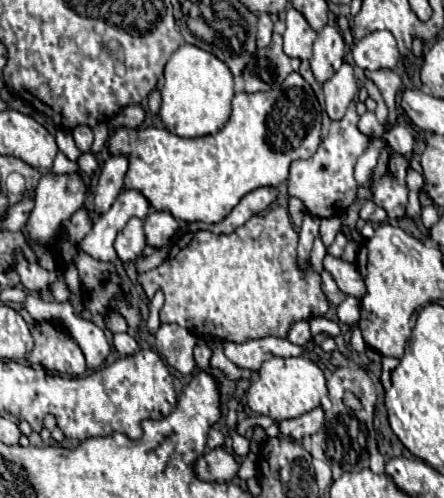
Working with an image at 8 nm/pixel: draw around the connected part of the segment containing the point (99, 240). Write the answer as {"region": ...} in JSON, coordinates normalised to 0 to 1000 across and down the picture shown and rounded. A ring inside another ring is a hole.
{"region":[[[270,386],[252,418],[207,450],[203,470],[180,490],[194,490],[194,510],[216,522],[261,522],[261,502],[252,494],[261,470],[293,438],[329,438],[333,426],[338,410],[315,386]]]}

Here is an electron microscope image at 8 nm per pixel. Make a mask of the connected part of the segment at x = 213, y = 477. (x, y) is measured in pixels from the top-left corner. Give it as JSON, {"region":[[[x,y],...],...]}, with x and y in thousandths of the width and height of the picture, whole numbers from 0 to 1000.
{"region":[[[482,900],[441,928],[441,956],[468,968],[518,968],[536,952],[536,928],[505,900]]]}

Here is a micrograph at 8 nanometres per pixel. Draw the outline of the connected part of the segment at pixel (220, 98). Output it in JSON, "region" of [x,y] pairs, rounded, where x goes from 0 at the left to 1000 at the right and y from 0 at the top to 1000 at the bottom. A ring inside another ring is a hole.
{"region":[[[410,88],[369,137],[360,237],[369,253],[410,277],[446,277],[491,265],[518,233],[518,201],[527,193],[527,153],[518,137],[477,104],[432,88]]]}

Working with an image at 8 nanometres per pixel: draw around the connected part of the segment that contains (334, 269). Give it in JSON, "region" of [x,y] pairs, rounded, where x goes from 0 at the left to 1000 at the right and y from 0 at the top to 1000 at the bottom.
{"region":[[[734,514],[730,518],[730,538],[752,554],[752,566],[761,570],[761,578],[779,594],[797,594],[806,602],[815,602],[824,594],[820,562],[806,550],[797,530],[784,530],[784,526],[775,526],[766,518],[752,518],[752,514]]]}

